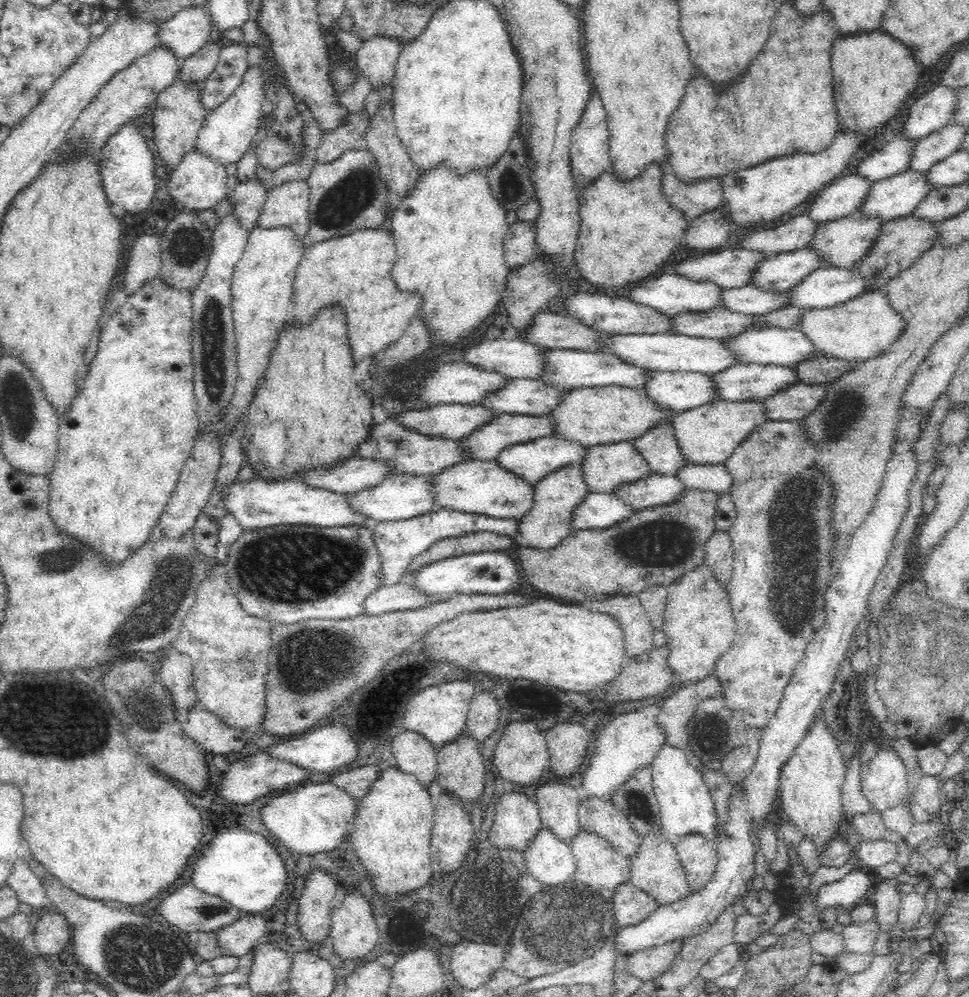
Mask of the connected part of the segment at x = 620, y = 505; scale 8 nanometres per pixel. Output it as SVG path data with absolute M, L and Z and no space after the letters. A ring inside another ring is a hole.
M590 493L575 510L571 525L576 530L604 530L634 517L638 511L615 494Z

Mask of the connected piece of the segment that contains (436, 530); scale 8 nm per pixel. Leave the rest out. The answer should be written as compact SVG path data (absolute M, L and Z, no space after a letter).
M440 509L408 520L382 521L372 527L376 546L383 561L383 586L392 586L402 577L410 561L428 547L443 539L463 537L468 533L494 533L515 540L519 536L519 521L513 518L492 518L485 514L470 514L452 509Z

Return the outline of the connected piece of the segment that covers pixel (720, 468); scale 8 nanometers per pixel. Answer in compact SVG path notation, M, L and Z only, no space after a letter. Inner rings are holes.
M688 463L678 471L677 477L686 489L714 492L718 496L728 495L734 482L724 463Z

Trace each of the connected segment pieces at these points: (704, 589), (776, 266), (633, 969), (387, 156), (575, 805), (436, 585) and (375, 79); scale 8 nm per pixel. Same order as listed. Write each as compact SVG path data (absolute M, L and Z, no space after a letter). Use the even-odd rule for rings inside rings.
M706 566L667 586L662 630L668 644L668 670L676 674L681 684L694 683L712 674L716 662L731 647L736 627L727 589L718 585Z
M814 247L778 253L760 264L752 285L762 290L790 292L824 266L828 266L827 258Z
M674 938L658 946L648 946L632 952L627 958L627 971L643 981L664 974L683 950L683 939Z
M390 101L381 103L378 111L370 117L369 126L370 128L366 128L366 132L363 134L362 146L374 155L390 194L394 196L395 200L405 199L415 189L421 174L418 169L414 169L414 163L408 157L406 148L396 138L396 127L392 120Z
M545 783L533 797L539 811L541 828L565 843L581 832L577 816L580 803L578 791L568 784Z
M488 551L447 558L447 560L438 561L434 565L420 569L409 579L409 582L422 592L443 594L448 597L462 592L503 595L516 592L520 585L524 584L522 570L518 572L516 560L510 554L504 554L504 551Z
M372 37L359 46L355 54L355 76L362 76L370 81L370 87L388 86L393 80L400 50L403 46L390 37Z

